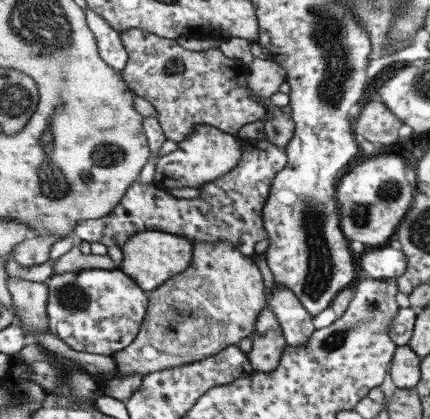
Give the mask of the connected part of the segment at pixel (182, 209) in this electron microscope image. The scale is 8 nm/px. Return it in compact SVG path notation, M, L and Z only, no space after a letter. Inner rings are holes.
M262 135L249 140L239 137L238 142L238 162L221 177L198 187L197 197L174 198L153 183L141 184L136 180L125 190L113 209L102 218L80 221L72 234L83 239L85 245L95 242L105 247L116 245L120 248L135 233L157 231L171 233L191 243L229 243L242 254L251 255L255 243L266 237L262 226L262 209L274 175L286 164L286 155L284 150L270 144Z

